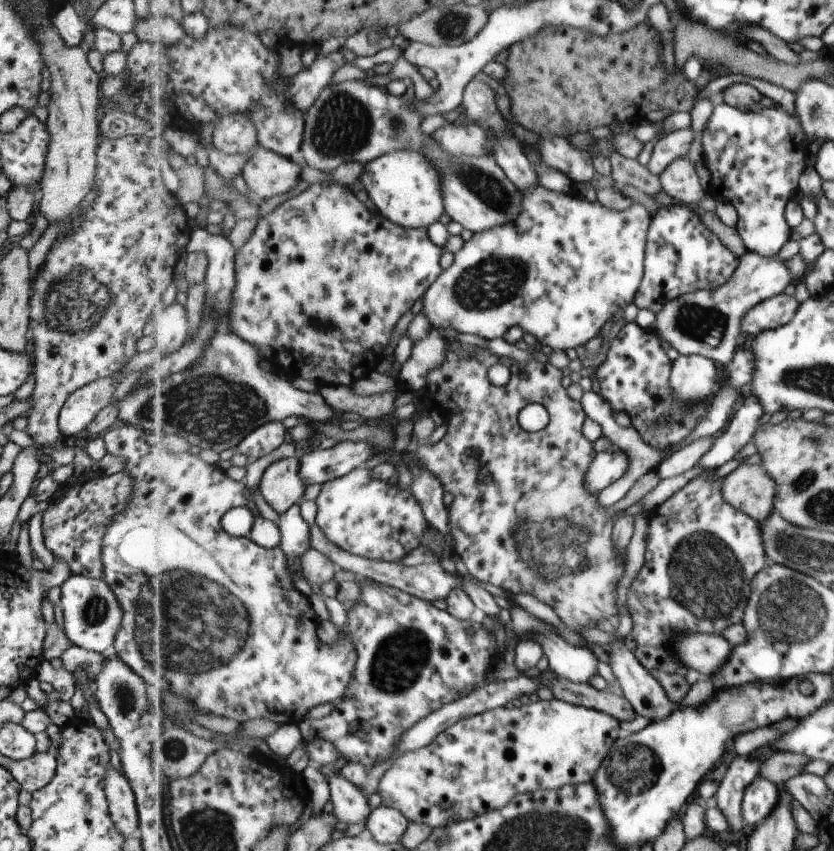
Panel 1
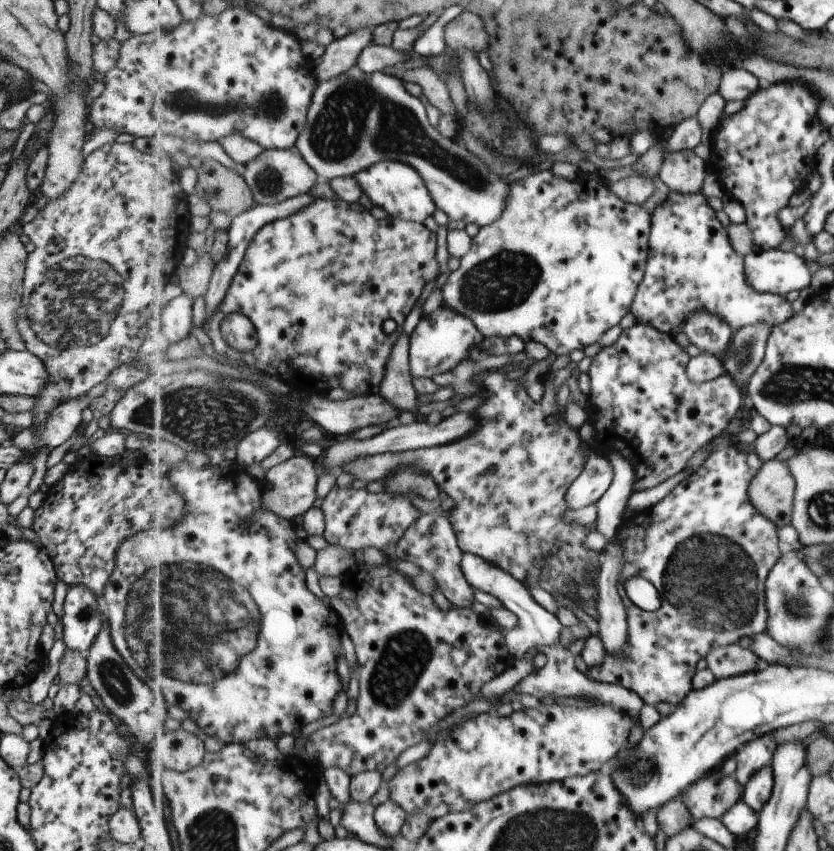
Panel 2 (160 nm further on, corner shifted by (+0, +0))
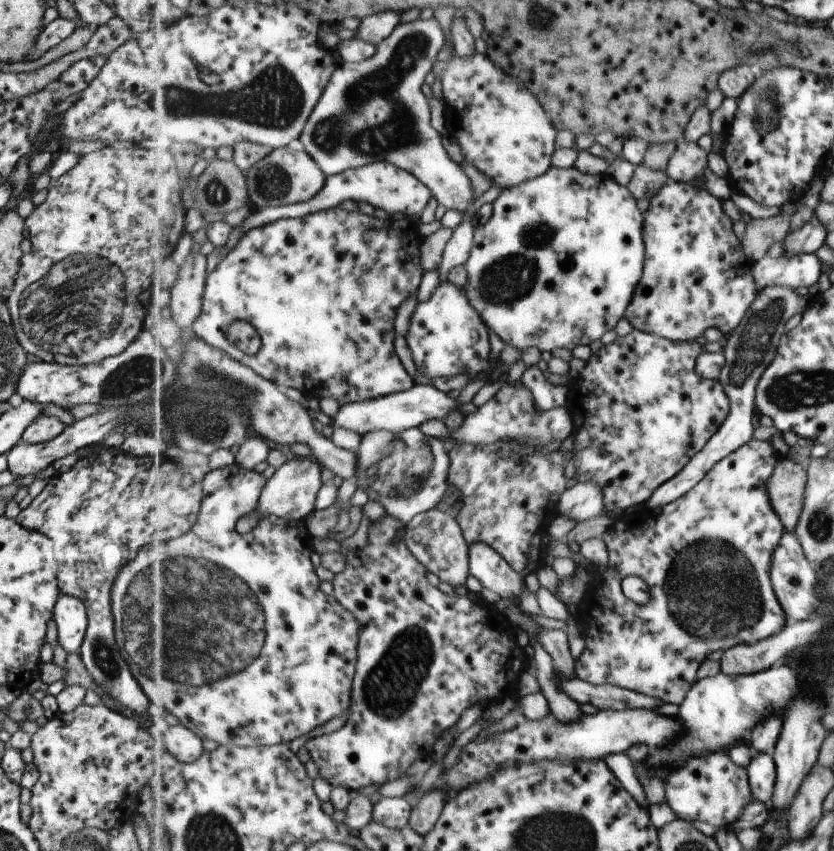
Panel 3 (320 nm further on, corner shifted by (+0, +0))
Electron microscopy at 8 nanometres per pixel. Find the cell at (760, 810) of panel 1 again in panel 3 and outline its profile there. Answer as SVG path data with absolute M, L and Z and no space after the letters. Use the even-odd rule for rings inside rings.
M754 753L747 767L752 796L756 797L757 801L770 804L778 777L775 759L769 753Z

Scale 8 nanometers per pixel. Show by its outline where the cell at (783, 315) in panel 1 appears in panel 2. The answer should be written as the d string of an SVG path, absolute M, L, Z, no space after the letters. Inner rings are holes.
M668 190L667 198L652 213L650 235L651 254L648 256L644 282L636 292L632 314L638 324L651 325L662 333L674 336L683 332L691 313L704 309L727 321L736 333L743 327L767 323L772 328L787 322L795 314L789 300L781 295L762 293L749 284L746 257L733 248L727 228L719 222L717 212L702 193L681 193Z

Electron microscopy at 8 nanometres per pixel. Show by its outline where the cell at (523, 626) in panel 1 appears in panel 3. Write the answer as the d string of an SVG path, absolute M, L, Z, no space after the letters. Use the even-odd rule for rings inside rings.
M475 543L470 544L470 574L477 578L483 587L488 588L496 595L503 598L515 599L519 604L519 596L523 592L523 584L521 581L525 577L521 576L510 564L493 548L490 544Z

